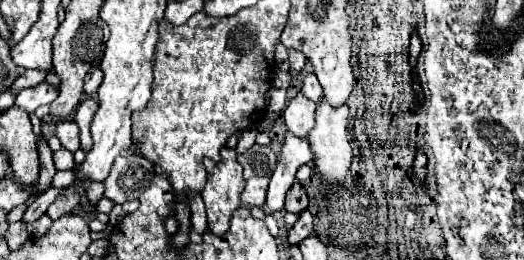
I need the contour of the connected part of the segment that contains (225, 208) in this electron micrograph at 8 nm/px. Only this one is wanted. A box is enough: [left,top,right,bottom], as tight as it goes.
[201,148,245,236]

